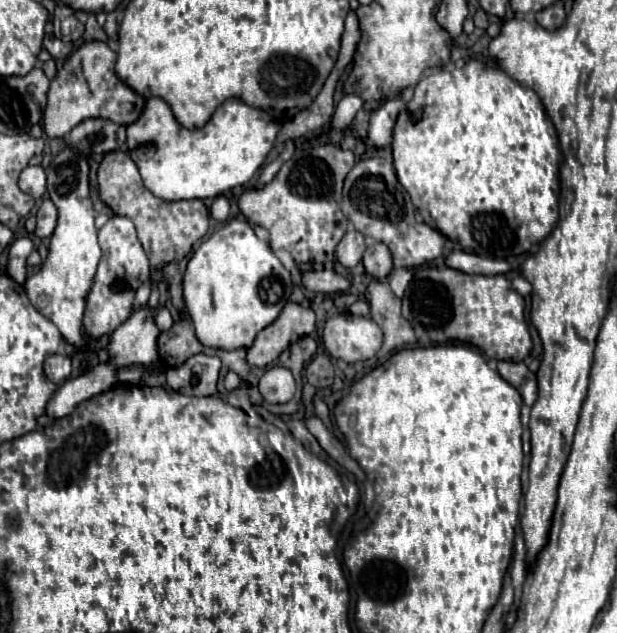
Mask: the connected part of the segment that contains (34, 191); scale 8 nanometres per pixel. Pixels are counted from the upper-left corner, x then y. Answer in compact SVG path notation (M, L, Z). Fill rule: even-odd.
M27 166L21 172L19 188L39 200L45 194L45 170L41 166Z

